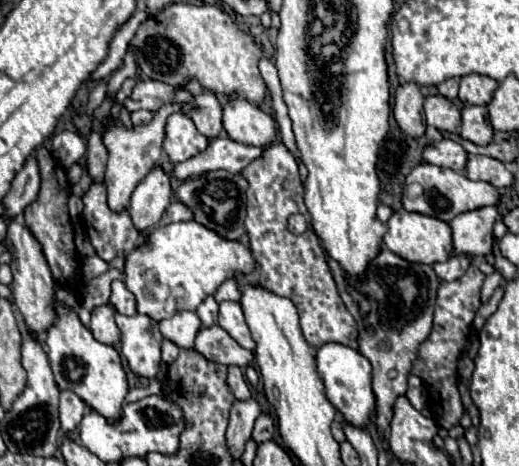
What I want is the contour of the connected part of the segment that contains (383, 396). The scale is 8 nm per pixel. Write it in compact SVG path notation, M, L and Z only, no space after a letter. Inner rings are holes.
M383 248L381 254L371 262L367 276L359 284L355 280L351 280L351 284L355 284L371 300L371 306L373 306L365 322L373 324L375 336L371 336L371 332L365 330L363 336L359 338L359 352L373 366L377 430L381 436L385 436L391 426L391 408L395 406L395 400L407 394L407 388L409 388L407 378L411 376L417 348L431 334L439 276L435 276L433 266L411 264L403 260L401 256L393 254L389 248Z

